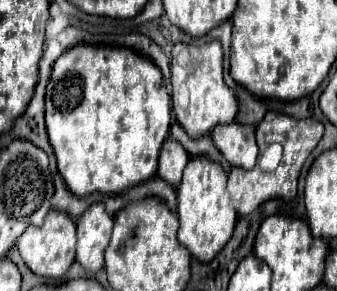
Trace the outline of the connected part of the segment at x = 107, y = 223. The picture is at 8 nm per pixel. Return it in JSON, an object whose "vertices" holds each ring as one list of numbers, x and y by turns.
{"vertices":[[92,204,78,220,76,260,86,272,98,272,104,266,104,252,112,236,112,218,106,214,104,204]]}

